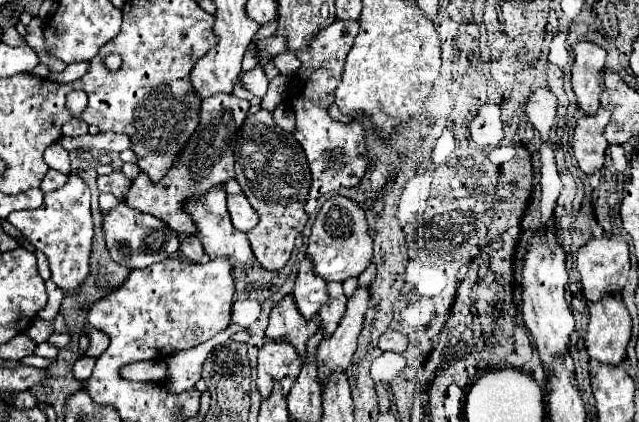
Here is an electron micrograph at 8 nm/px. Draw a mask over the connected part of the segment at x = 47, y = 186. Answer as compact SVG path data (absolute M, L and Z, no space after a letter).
M50 169L50 171L46 173L46 177L44 177L44 181L42 181L40 189L42 189L44 193L48 193L48 191L54 191L54 189L60 189L66 181L68 181L68 175L58 173L58 171L52 171L52 169Z

